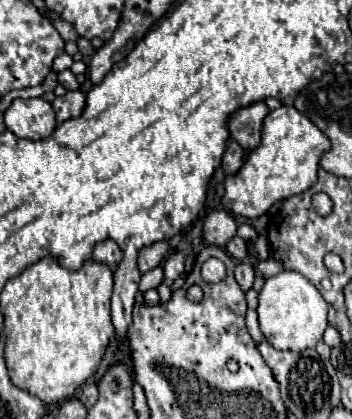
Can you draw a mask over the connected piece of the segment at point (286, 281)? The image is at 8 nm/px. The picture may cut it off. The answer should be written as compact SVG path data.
M283 270L265 280L263 290L259 292L259 324L267 342L277 350L307 350L315 348L323 338L327 328L327 302L319 294L319 290L299 272Z

